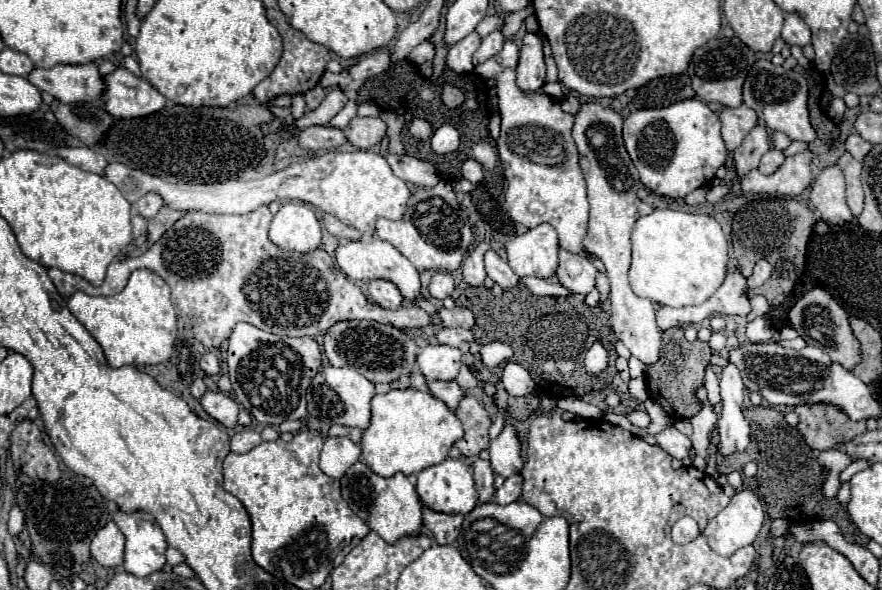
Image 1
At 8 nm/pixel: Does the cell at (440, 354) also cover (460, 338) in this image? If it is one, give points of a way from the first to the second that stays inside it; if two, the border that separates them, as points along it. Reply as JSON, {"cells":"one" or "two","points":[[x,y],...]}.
{"cells":"two","points":[[433,341],[439,342],[443,345],[448,345],[449,347],[454,347],[455,349],[460,349],[464,354]]}

